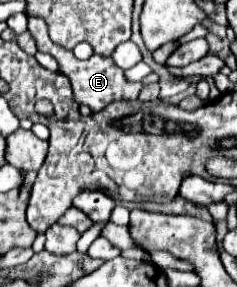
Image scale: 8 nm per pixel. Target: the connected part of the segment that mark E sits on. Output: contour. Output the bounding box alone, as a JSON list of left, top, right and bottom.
[27,17,145,111]

